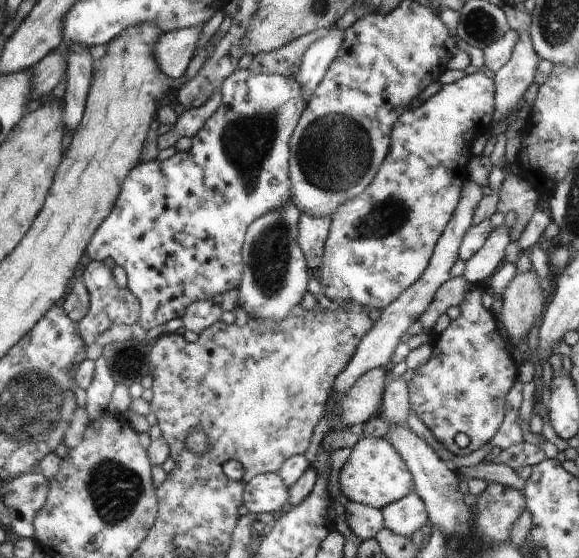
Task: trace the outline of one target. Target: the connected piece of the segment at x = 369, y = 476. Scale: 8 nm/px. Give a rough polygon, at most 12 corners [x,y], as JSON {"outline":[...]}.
{"outline":[[363,437],[341,469],[349,502],[381,511],[414,490],[385,439]]}

